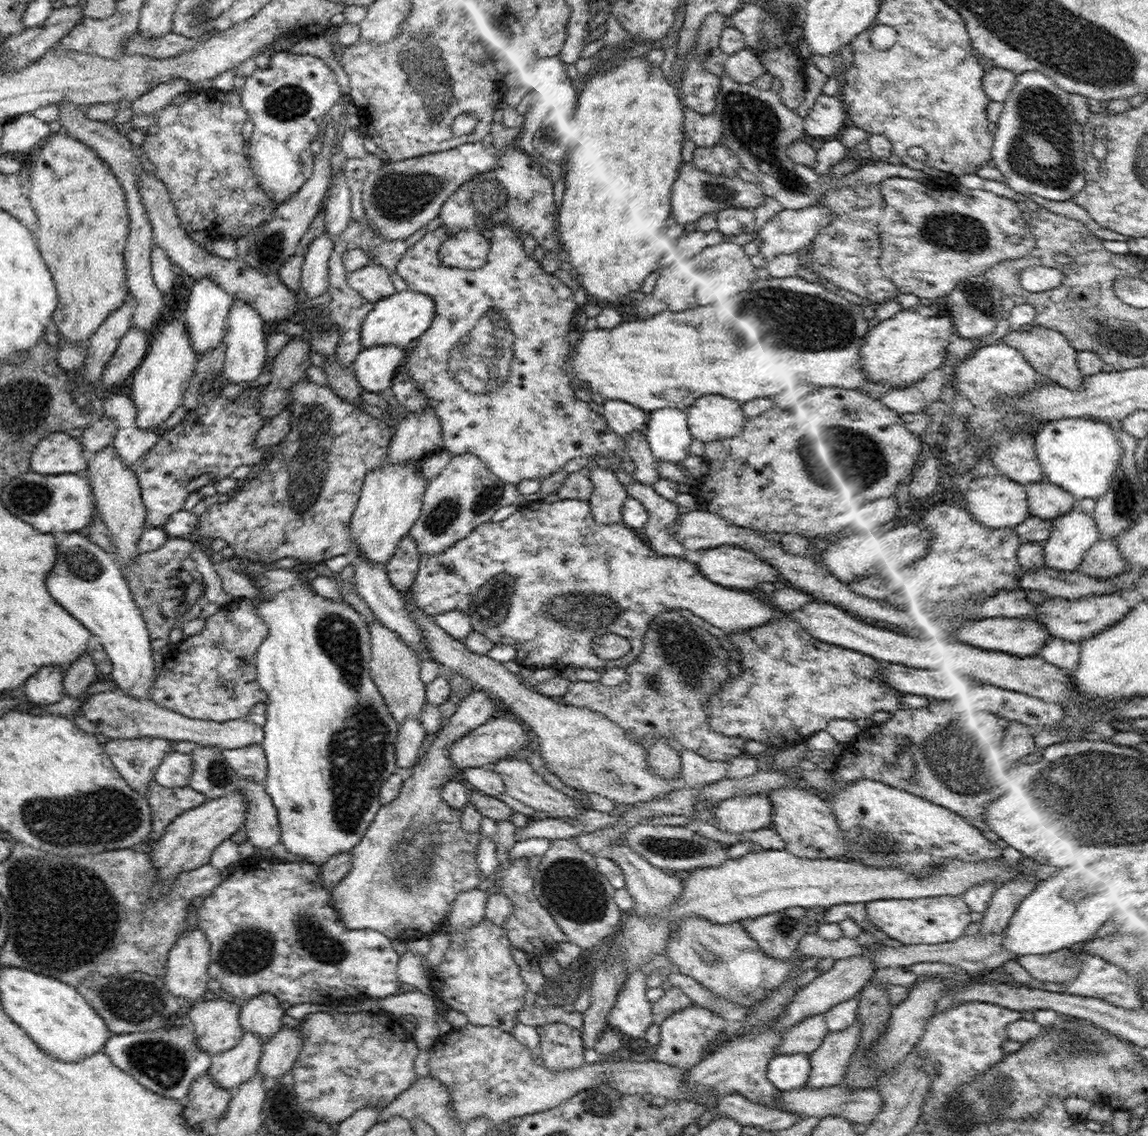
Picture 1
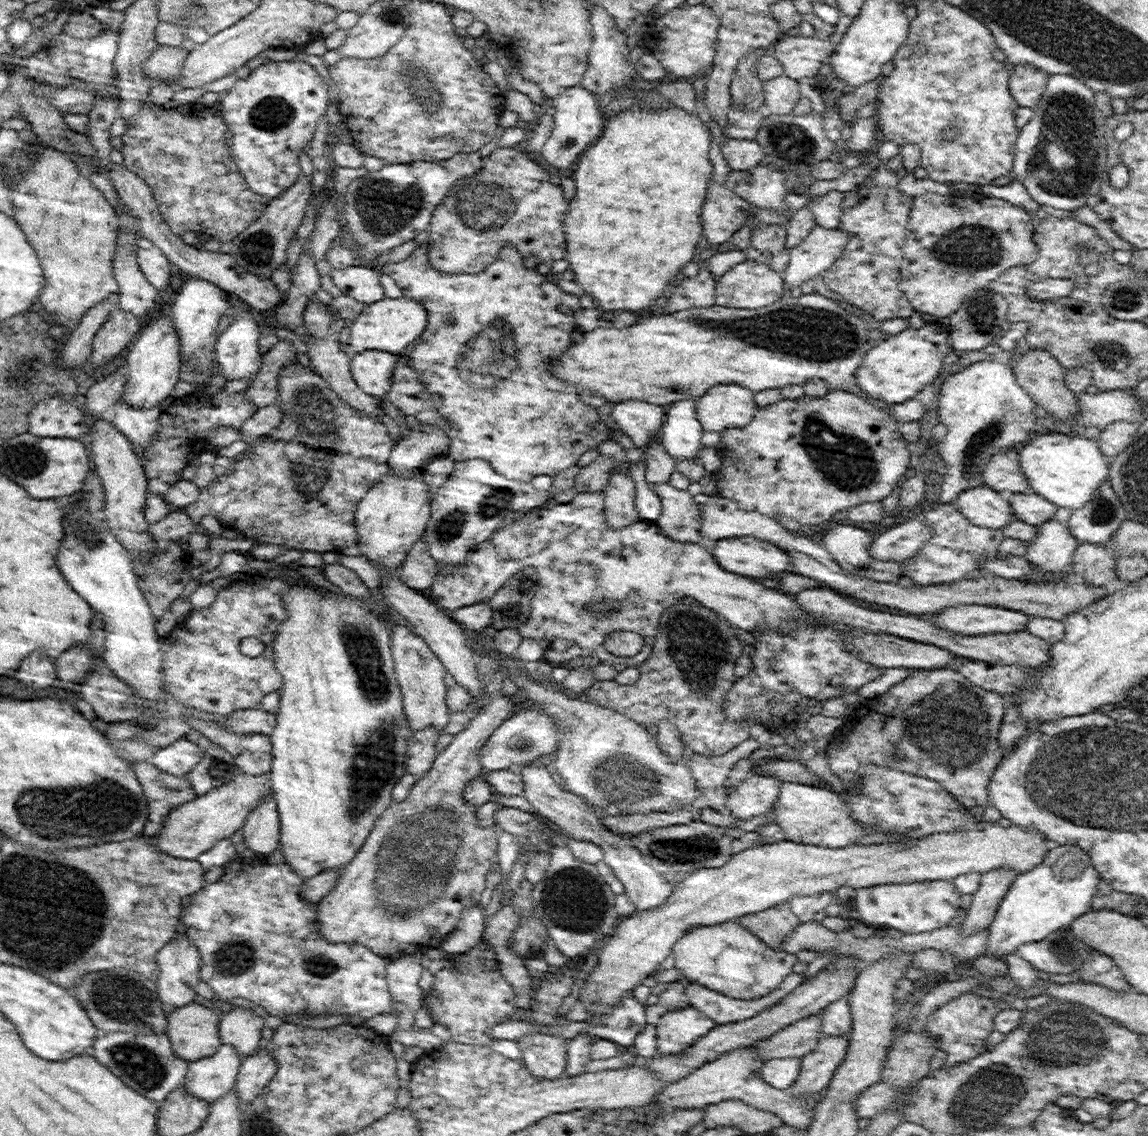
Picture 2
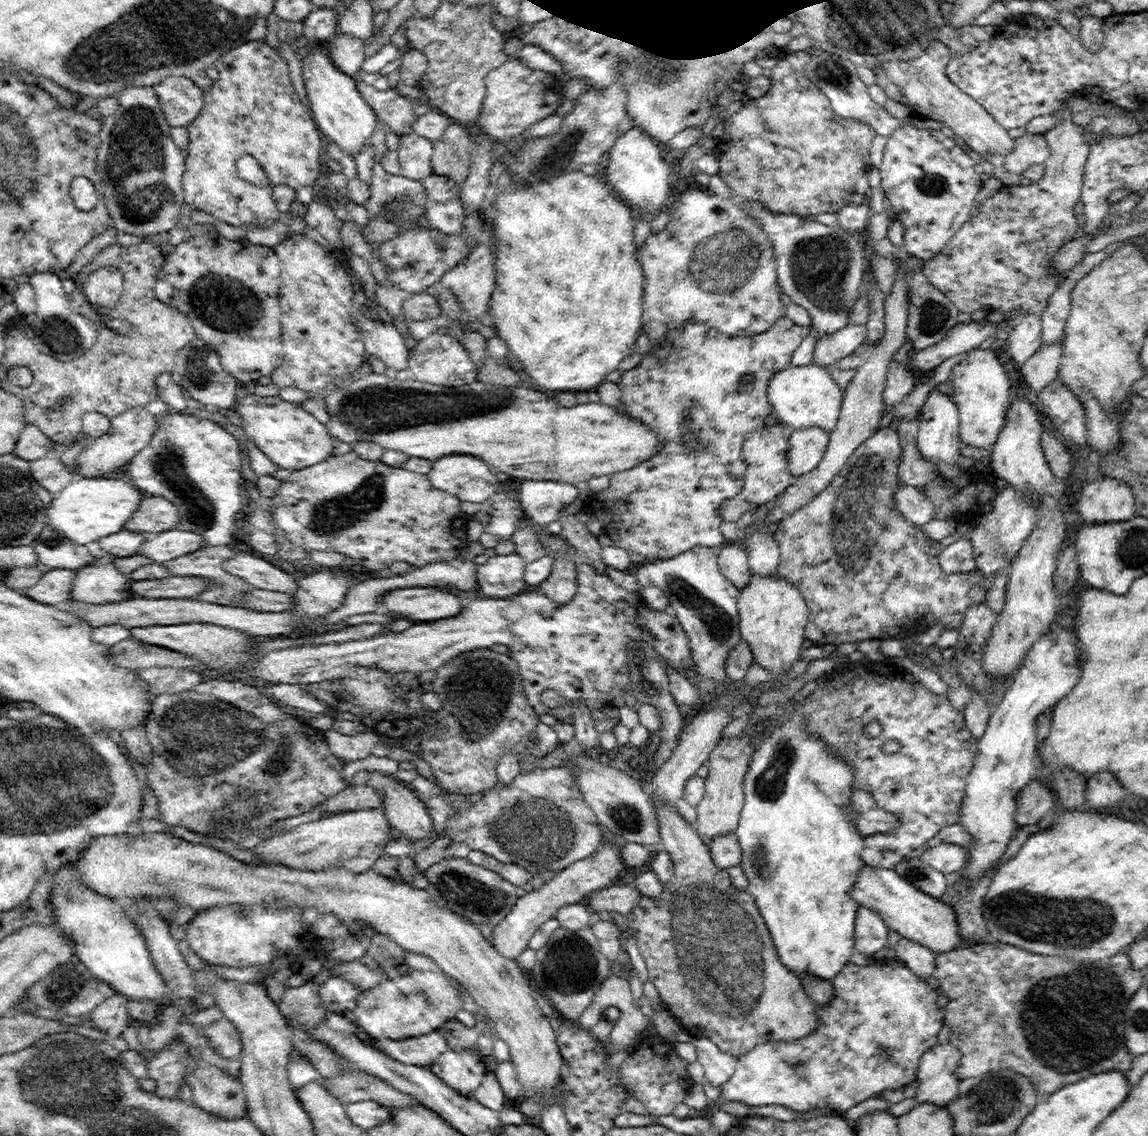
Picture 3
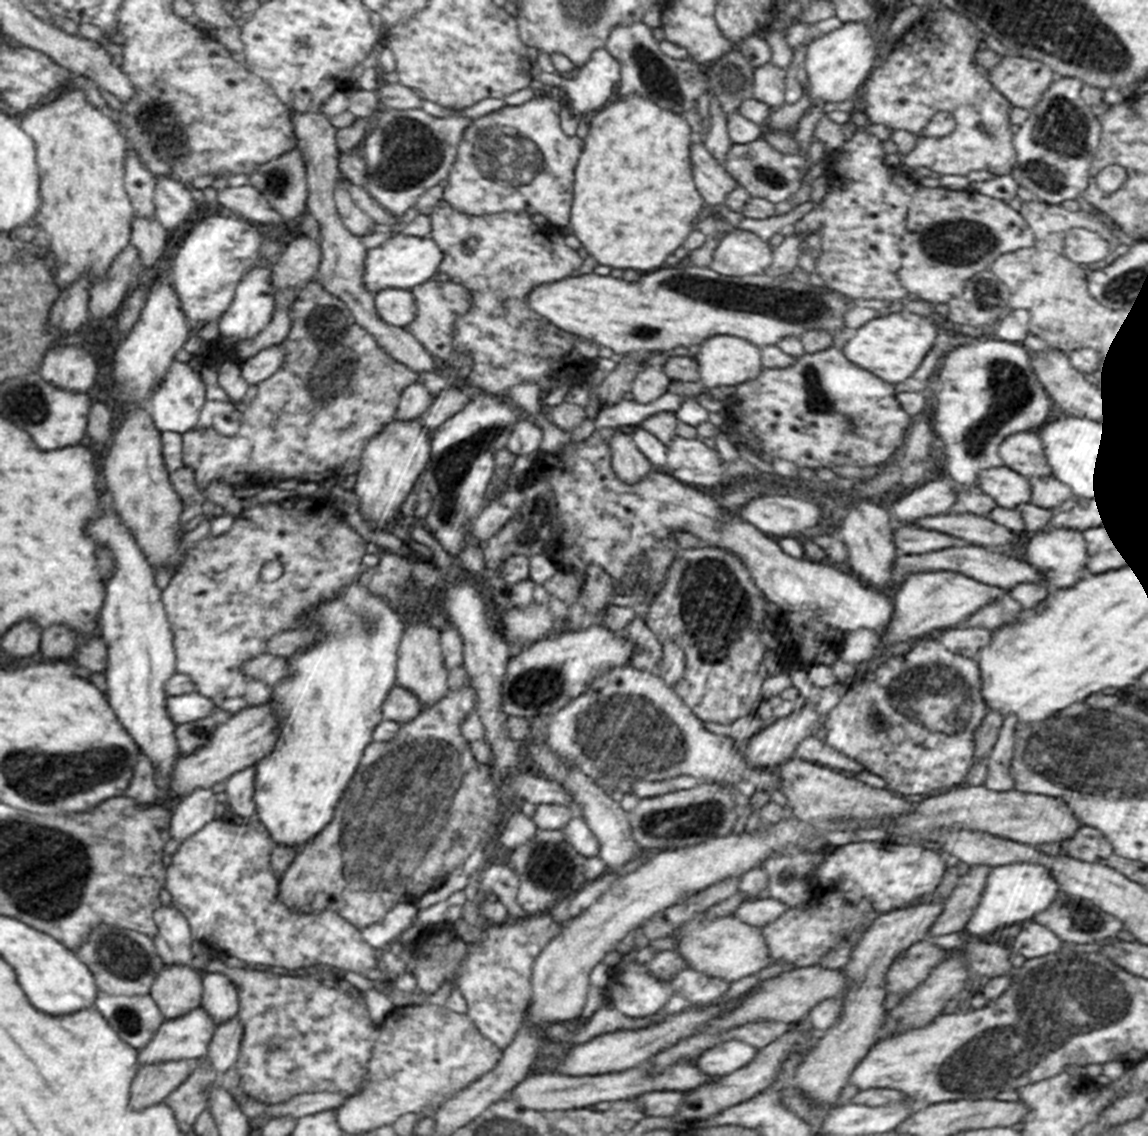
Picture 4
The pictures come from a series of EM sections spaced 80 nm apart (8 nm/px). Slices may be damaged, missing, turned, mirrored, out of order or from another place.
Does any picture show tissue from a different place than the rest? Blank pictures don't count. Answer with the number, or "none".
none

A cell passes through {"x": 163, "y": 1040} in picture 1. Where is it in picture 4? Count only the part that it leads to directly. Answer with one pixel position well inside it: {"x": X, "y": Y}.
{"x": 135, "y": 1019}

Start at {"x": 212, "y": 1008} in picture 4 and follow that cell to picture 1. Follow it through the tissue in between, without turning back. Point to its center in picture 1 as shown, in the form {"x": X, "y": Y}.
{"x": 262, "y": 1015}

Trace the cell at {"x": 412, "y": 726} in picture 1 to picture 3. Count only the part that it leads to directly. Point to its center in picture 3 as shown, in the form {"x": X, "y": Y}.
{"x": 725, "y": 851}

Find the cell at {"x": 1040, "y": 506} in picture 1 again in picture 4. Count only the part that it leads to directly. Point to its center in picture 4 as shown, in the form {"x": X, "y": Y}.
{"x": 1049, "y": 492}

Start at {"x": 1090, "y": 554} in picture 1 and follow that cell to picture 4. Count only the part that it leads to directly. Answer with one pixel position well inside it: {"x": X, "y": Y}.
{"x": 1105, "y": 555}

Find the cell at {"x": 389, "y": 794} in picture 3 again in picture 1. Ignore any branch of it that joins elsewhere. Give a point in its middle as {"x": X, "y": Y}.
{"x": 743, "y": 815}

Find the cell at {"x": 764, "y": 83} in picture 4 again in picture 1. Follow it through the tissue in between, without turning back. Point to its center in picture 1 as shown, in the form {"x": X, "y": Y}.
{"x": 746, "y": 67}

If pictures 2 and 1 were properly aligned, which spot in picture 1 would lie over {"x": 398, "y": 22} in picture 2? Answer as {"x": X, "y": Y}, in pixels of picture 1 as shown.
{"x": 408, "y": 12}

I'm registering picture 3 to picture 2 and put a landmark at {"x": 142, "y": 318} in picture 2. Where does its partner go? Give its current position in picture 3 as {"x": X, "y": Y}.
{"x": 1032, "y": 386}

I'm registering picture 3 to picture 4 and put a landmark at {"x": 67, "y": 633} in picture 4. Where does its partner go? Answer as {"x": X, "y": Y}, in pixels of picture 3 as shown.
{"x": 1064, "y": 788}

